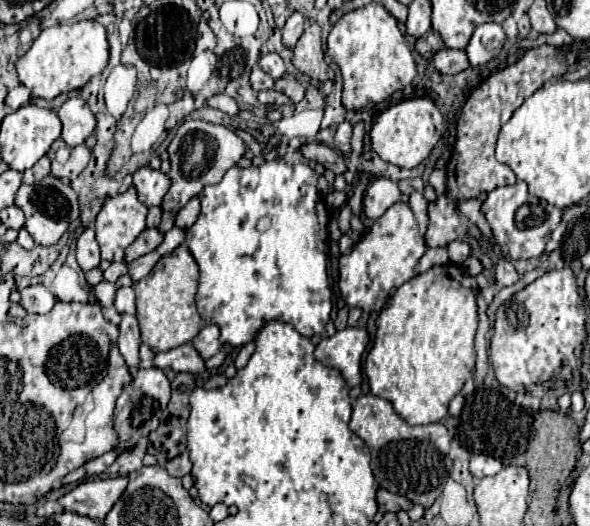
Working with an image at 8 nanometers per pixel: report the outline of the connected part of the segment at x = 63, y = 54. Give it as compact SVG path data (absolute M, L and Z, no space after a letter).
M84 20L44 28L30 50L16 62L16 72L20 82L32 90L32 96L54 100L64 92L82 88L92 76L100 74L108 66L108 60L110 44L106 38L106 28L94 20Z

